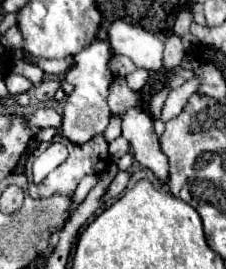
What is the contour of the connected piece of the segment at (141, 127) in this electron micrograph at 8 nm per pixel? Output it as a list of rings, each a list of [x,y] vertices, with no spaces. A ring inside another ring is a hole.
[[[141,105],[129,107],[121,113],[123,121],[123,137],[131,143],[133,157],[147,169],[151,169],[157,179],[163,183],[167,181],[167,159],[159,149],[157,135],[153,131],[153,119],[149,117],[147,111],[143,111]]]

